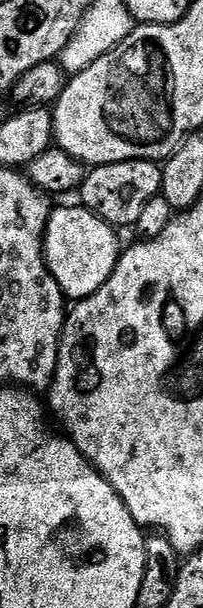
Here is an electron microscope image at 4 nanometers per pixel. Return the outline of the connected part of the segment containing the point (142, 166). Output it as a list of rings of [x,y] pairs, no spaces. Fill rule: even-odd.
[[[124,161],[94,165],[81,180],[80,204],[114,227],[136,226],[143,207],[161,192],[162,166],[155,161]]]

